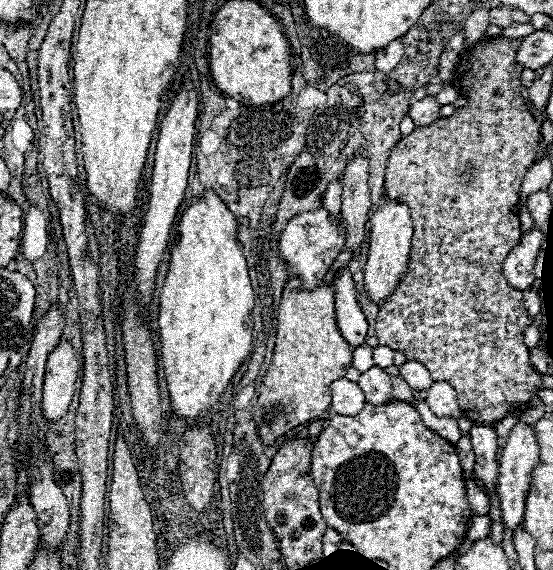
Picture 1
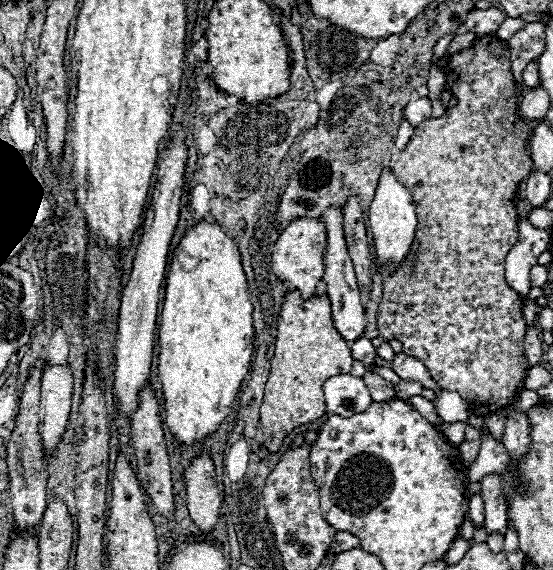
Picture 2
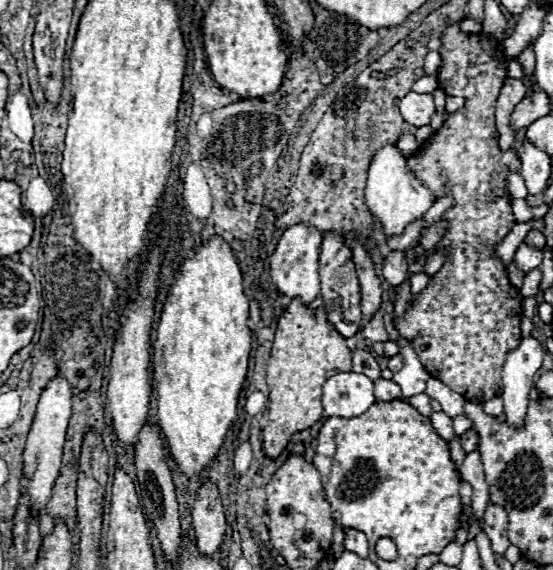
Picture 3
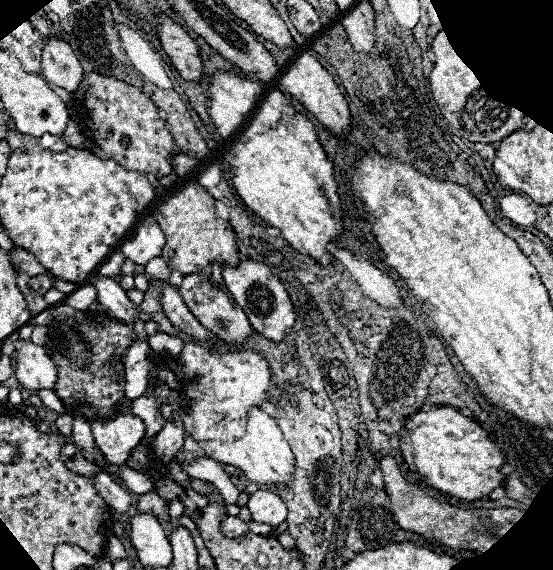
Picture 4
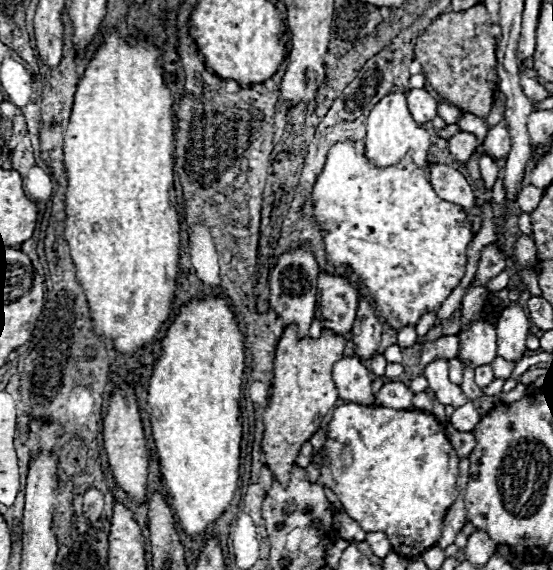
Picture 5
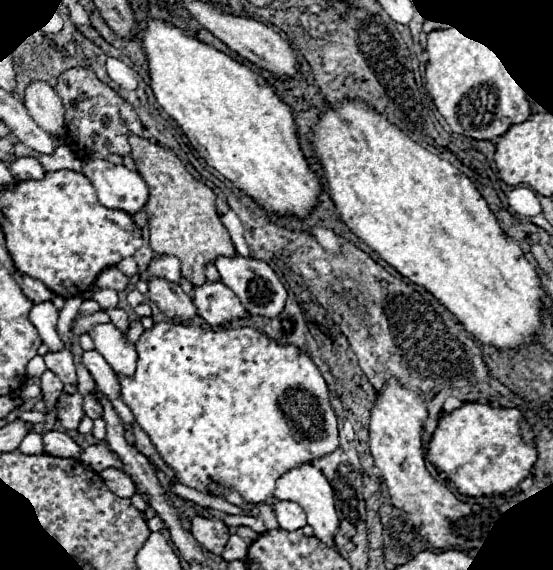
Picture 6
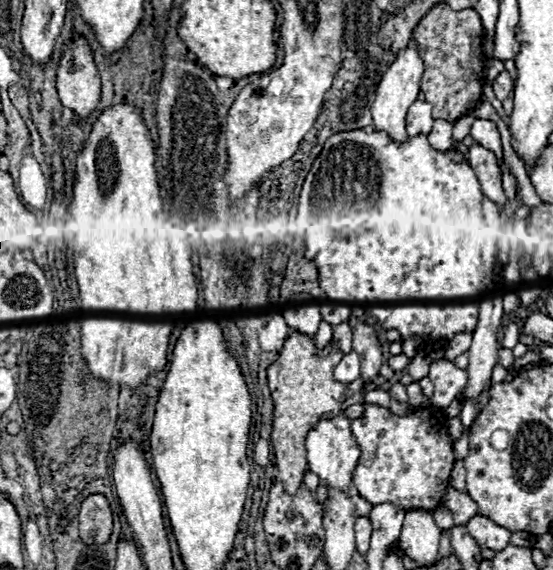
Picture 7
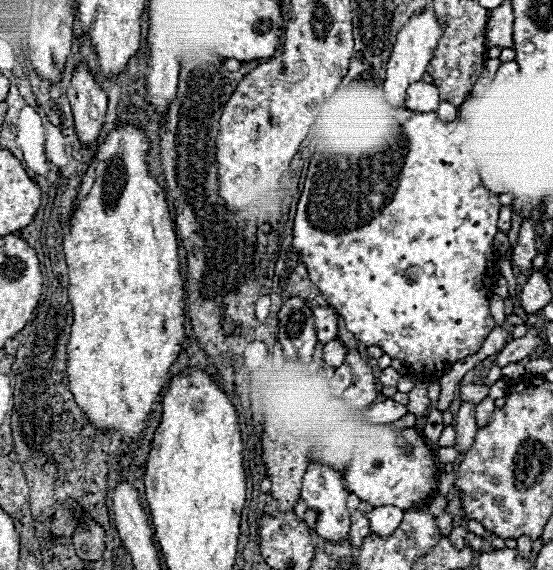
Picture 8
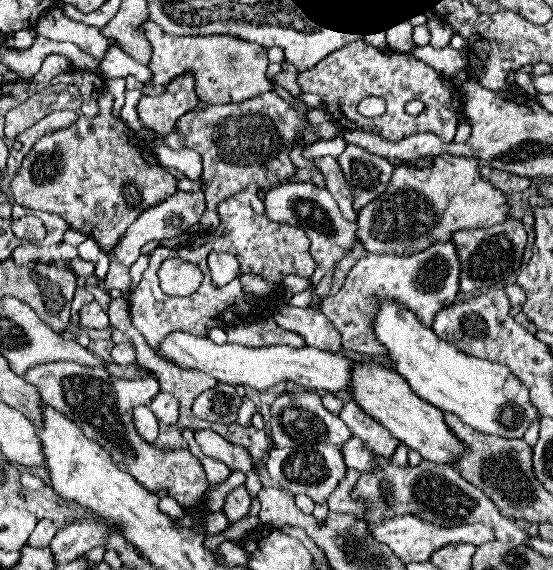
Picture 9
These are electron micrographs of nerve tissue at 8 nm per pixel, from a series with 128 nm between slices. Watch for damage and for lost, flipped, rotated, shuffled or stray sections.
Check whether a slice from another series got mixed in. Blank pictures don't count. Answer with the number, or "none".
9

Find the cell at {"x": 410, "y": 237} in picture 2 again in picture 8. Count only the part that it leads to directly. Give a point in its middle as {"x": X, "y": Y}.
{"x": 417, "y": 42}

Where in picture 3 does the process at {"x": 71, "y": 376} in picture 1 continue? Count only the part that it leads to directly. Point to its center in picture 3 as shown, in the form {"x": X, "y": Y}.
{"x": 45, "y": 447}

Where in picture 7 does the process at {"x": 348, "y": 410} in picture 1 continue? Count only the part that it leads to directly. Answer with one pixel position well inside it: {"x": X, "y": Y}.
{"x": 350, "y": 369}

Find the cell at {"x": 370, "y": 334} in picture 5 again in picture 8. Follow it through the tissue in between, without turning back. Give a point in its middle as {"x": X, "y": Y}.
{"x": 362, "y": 393}

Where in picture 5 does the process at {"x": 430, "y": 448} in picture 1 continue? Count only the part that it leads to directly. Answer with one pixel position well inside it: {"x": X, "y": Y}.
{"x": 394, "y": 472}

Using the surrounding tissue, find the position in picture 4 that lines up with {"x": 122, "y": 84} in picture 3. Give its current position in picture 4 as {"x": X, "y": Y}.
{"x": 517, "y": 343}

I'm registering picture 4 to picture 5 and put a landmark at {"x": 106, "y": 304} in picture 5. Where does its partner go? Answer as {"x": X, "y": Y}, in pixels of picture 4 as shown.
{"x": 392, "y": 157}

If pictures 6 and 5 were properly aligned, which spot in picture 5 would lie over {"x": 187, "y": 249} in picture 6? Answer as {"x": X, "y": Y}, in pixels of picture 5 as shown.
{"x": 318, "y": 372}

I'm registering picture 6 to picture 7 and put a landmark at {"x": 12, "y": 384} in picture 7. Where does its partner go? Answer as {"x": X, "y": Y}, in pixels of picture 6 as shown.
{"x": 399, "y": 19}

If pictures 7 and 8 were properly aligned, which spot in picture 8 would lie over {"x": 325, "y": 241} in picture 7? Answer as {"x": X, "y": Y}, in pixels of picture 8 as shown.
{"x": 315, "y": 226}

